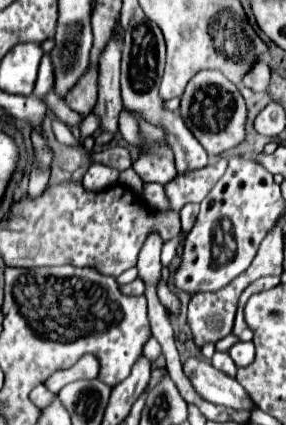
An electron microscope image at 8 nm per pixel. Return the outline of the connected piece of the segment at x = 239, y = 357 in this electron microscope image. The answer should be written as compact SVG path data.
M249 341L249 343L237 343L229 349L229 355L233 357L235 365L237 367L245 367L245 365L251 365L253 363L253 357L255 357L255 345Z

